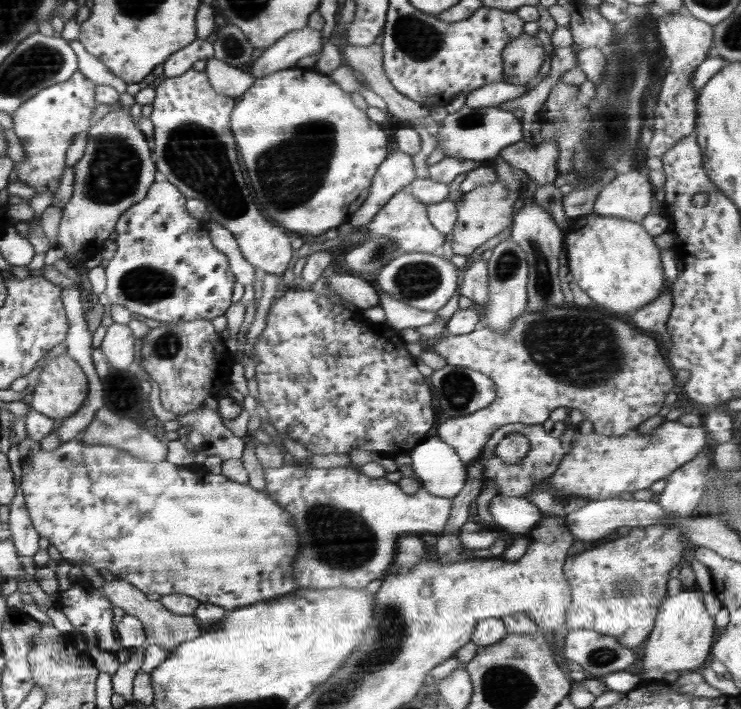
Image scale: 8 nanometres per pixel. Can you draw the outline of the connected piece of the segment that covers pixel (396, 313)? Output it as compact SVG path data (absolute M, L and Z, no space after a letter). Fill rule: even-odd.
M379 292L379 306L386 313L386 322L392 329L397 331L413 328L418 329L420 326L432 324L437 318L436 311L421 310L415 307L410 307L400 300L388 296L385 292Z

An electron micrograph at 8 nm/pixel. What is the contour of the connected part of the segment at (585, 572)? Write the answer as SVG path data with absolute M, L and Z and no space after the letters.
M655 524L650 527L656 530L640 530L632 528L627 536L610 542L604 546L586 550L578 556L566 560L563 569L567 575L568 584L571 585L571 606L567 609L566 627L571 630L590 629L614 636L621 640L629 639L629 646L635 647L642 640L648 638L655 625L656 615L663 600L668 597L668 578L670 570L680 562L684 554L684 540L678 530L658 530Z

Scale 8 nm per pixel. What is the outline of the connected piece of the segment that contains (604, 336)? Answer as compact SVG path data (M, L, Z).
M556 308L550 312L542 312L542 314L534 314L534 312L528 312L528 316L520 316L515 320L515 326L511 328L510 332L506 334L500 334L498 332L492 332L490 328L484 328L478 326L473 332L469 334L462 334L450 337L440 337L427 345L430 350L436 351L442 358L446 358L446 364L450 366L460 366L464 368L470 368L470 370L478 370L482 374L486 374L490 380L496 385L497 395L491 403L490 407L483 408L482 410L477 410L468 416L459 417L448 417L447 420L438 426L438 437L446 442L450 447L454 448L457 455L461 458L461 461L468 465L476 456L479 456L484 449L484 446L490 440L491 435L504 424L512 424L515 422L522 422L522 424L542 424L546 423L549 419L550 413L555 408L567 408L569 410L579 410L586 420L592 422L593 430L596 433L604 434L604 436L621 436L624 433L631 431L636 428L638 424L642 424L648 418L652 418L654 414L658 414L658 410L662 408L662 402L664 398L668 396L668 392L674 388L674 378L672 378L672 372L668 368L668 364L664 362L662 354L658 358L658 346L656 346L656 340L652 340L650 336L642 336L640 332L636 332L630 324L618 320L618 318L612 318L612 316L606 316L602 312L594 312L588 308Z

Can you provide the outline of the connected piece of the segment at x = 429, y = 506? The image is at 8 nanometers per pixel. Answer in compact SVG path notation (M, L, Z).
M283 463L278 468L264 468L264 472L266 491L274 500L280 500L288 512L292 512L296 532L300 532L300 540L304 540L304 544L300 544L302 554L296 556L294 562L296 584L302 588L364 589L368 582L382 578L384 570L395 560L394 542L402 532L430 532L442 536L450 520L453 498L433 495L422 486L414 494L408 494L397 483L384 477L374 479L360 474L360 468L356 466L324 469L309 465L308 468L298 468Z

